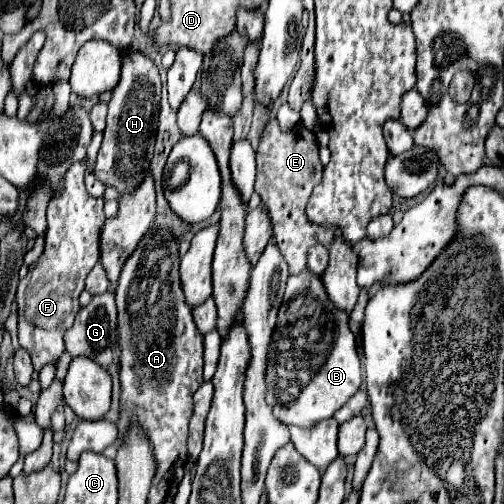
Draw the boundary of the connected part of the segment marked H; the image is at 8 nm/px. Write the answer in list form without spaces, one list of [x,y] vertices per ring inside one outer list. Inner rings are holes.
[[[129,49],[121,67],[121,81],[113,89],[113,97],[109,101],[107,127],[103,131],[103,145],[95,163],[95,177],[105,187],[115,187],[119,197],[135,191],[139,183],[145,179],[157,139],[159,125],[159,101],[161,101],[161,79],[155,63]]]

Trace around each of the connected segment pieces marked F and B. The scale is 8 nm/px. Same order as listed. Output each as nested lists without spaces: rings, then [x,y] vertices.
[[[73,161],[65,175],[65,193],[51,199],[47,209],[45,249],[41,259],[29,269],[29,275],[17,289],[19,311],[19,345],[31,355],[33,367],[39,371],[47,363],[55,363],[65,351],[63,335],[73,325],[79,311],[79,295],[85,277],[99,261],[99,231],[103,227],[103,199],[95,199],[85,189],[85,163]]]
[[[311,273],[311,289],[307,291],[305,287],[303,291],[289,291],[279,307],[275,335],[271,339],[271,359],[267,359],[267,403],[271,403],[273,415],[281,423],[311,425],[331,419],[333,413],[357,393],[359,385],[361,365],[355,351],[355,335],[349,329],[349,315],[331,307],[331,299],[327,299],[327,291],[323,291],[321,277]]]

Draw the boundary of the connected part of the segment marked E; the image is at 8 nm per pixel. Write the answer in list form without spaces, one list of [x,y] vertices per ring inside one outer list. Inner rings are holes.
[[[271,119],[261,131],[257,147],[257,183],[255,191],[261,195],[263,205],[269,209],[273,221],[275,241],[289,263],[291,275],[307,271],[307,253],[315,245],[329,245],[335,241],[337,227],[315,225],[305,217],[305,205],[311,191],[319,185],[323,177],[323,163],[319,159],[319,145],[315,135],[305,127],[293,127],[283,133],[277,119]]]

